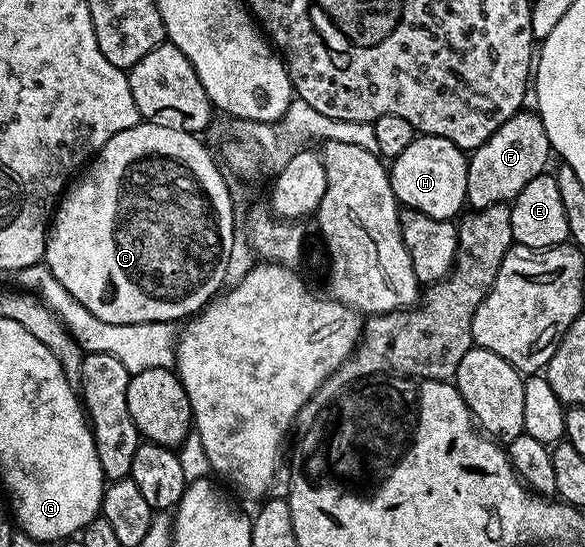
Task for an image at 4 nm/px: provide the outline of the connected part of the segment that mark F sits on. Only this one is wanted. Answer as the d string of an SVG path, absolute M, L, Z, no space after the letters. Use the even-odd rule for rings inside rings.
M533 110L517 111L492 137L477 149L469 152L468 189L466 201L471 208L481 209L497 203L509 204L532 181L532 177L547 170L546 162L552 159L552 148L542 119Z

